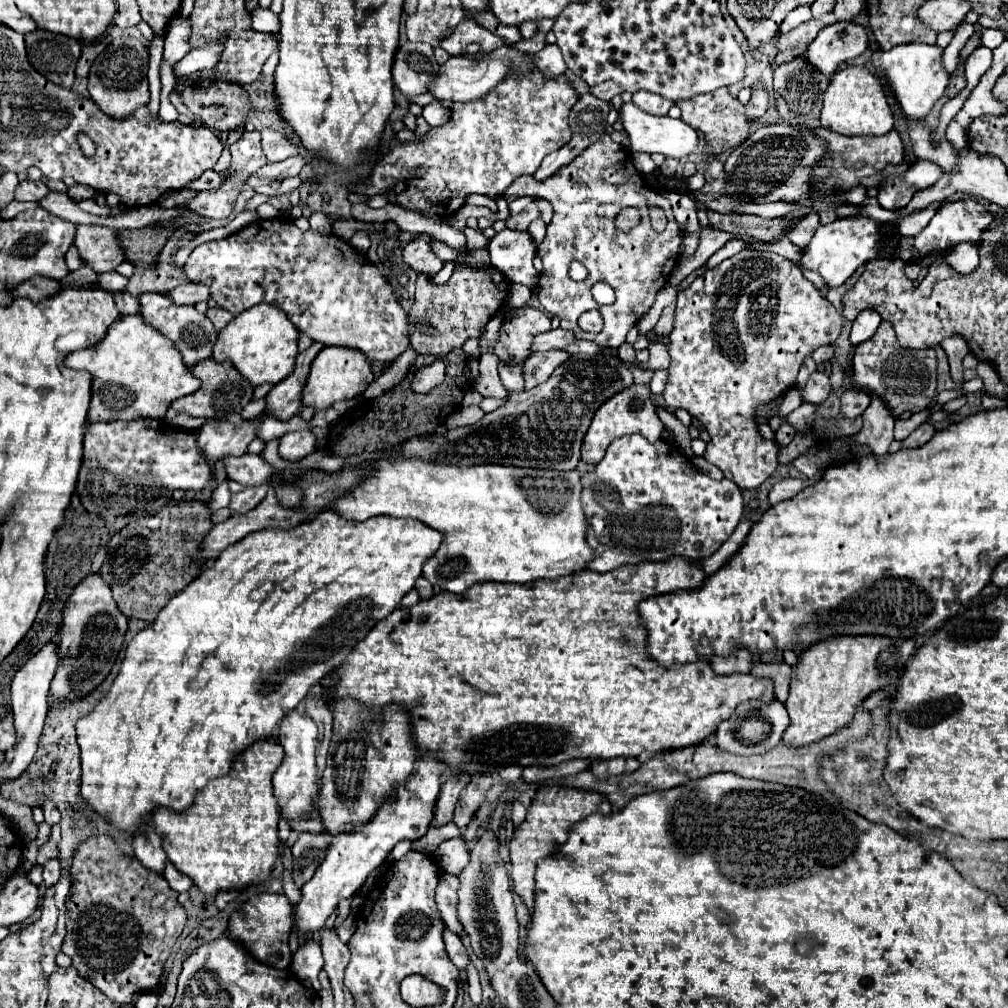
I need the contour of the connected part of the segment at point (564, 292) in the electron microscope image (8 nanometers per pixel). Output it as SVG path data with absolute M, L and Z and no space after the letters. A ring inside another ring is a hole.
M604 134L570 164L562 166L556 174L544 180L536 180L532 175L516 178L504 196L508 202L522 196L540 196L552 202L554 218L548 224L544 242L538 246L538 254L544 262L544 270L538 278L538 300L542 308L548 314L556 314L560 318L560 326L572 330L576 338L594 340L596 344L608 348L618 348L626 340L626 332L648 312L656 292L666 286L668 276L676 264L682 232L674 220L670 202L644 182L628 152L618 142L614 142L610 134ZM654 204L662 206L666 212L668 224L664 232L656 232L650 226L648 208ZM624 206L636 206L642 214L640 224L630 232L618 232L614 228L614 216ZM646 244L650 244L648 252L644 250ZM574 260L584 264L588 270L588 276L582 282L572 280L568 274L568 268ZM598 280L608 282L614 288L616 302L612 306L598 306L592 300L590 286ZM592 308L596 308L604 318L604 328L598 334L584 332L578 326L580 314Z

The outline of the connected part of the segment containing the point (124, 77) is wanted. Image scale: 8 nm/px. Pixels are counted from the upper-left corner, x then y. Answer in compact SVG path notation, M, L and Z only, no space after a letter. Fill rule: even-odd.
M116 38L110 42L110 46L100 54L88 76L88 92L90 98L102 108L104 114L116 120L126 120L132 116L140 106L146 106L150 102L150 90L148 90L148 50L146 46L136 38Z

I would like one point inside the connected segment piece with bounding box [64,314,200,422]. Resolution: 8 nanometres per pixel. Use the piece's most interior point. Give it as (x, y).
(135, 372)

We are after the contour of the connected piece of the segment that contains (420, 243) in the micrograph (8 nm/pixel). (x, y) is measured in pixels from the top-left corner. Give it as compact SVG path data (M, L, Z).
M416 234L404 248L404 262L412 266L416 272L424 272L434 276L436 272L442 270L442 262L434 256L432 248L432 236L430 234Z

